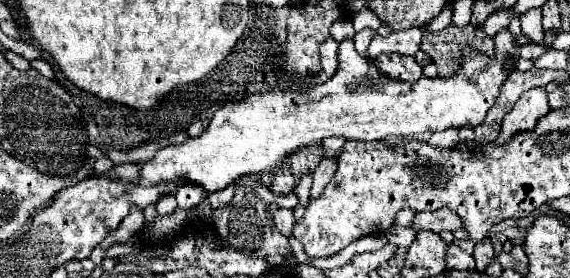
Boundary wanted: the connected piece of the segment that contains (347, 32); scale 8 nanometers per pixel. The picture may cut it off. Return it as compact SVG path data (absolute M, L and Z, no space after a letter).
M344 19L344 21L336 21L332 27L330 27L330 35L340 41L340 39L346 39L346 37L354 37L354 27L352 27L352 21L350 19Z

